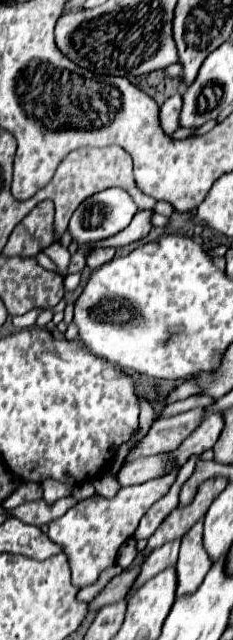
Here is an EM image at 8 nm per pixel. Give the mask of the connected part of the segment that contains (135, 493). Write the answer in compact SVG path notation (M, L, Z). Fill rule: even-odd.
M173 467L163 477L155 477L151 481L145 481L133 487L121 487L117 495L111 499L93 495L89 499L79 501L63 517L53 519L49 523L49 539L63 547L63 553L67 555L71 571L73 571L75 587L87 587L87 585L97 583L99 575L117 563L119 547L135 535L141 517L147 513L147 509L155 501L159 501L171 489L171 485L177 479L177 473L179 469Z

